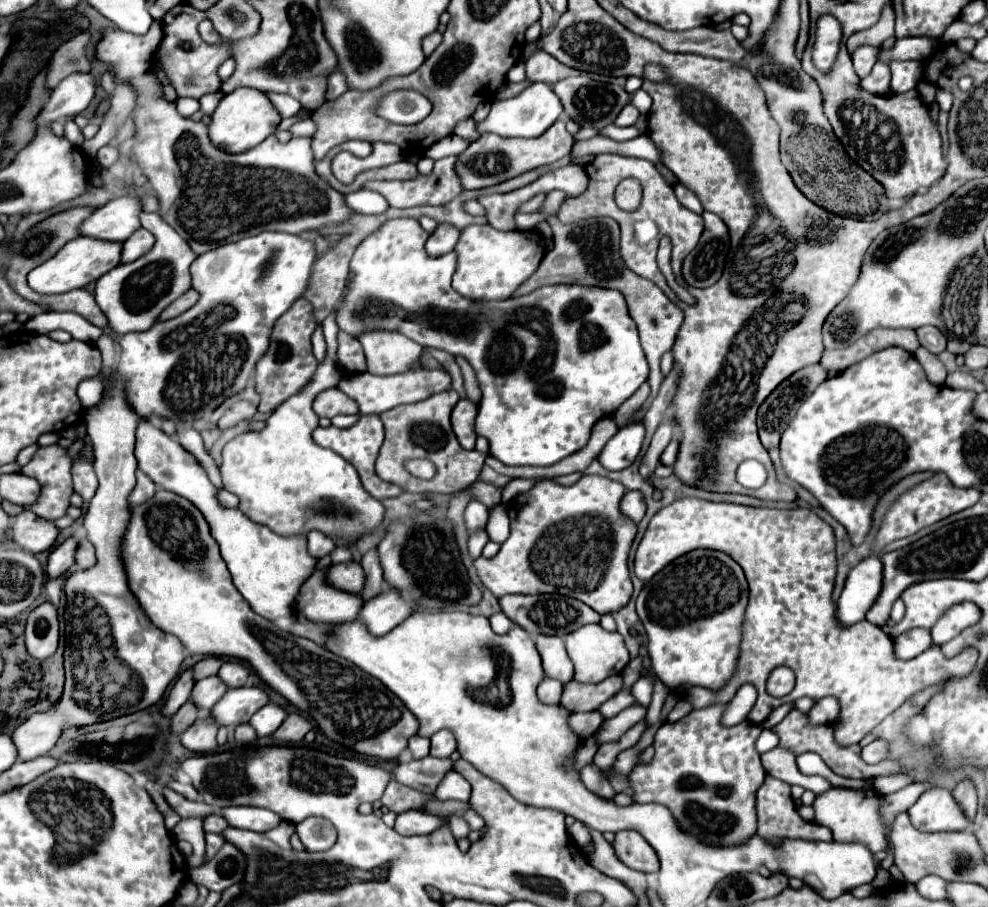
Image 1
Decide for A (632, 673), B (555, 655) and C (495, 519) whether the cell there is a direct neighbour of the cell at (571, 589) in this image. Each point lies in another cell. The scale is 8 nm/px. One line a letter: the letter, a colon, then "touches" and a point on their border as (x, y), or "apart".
A: apart
B: apart
C: touches (509, 523)

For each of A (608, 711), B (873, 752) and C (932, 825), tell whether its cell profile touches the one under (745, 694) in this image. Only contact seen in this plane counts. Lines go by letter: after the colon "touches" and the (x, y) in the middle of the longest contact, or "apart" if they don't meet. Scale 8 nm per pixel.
A: apart
B: apart
C: apart

